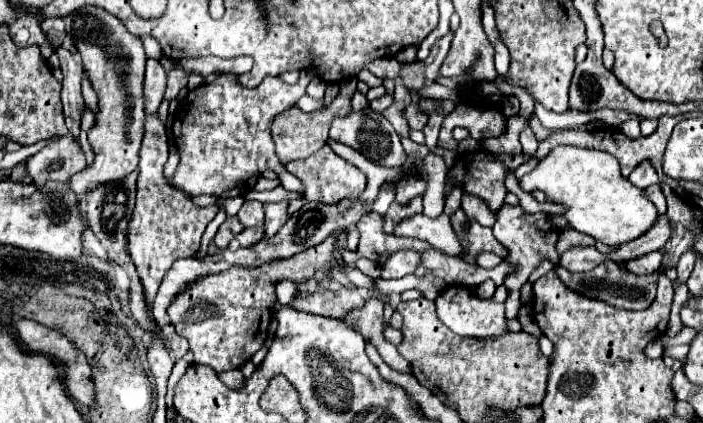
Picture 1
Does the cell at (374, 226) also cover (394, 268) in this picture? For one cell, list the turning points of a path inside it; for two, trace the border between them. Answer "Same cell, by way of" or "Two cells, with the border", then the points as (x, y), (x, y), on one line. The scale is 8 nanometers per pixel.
Two cells, with the border (381, 267), (386, 263), (386, 260), (388, 260), (388, 258), (392, 256), (392, 254), (395, 254), (400, 250), (413, 250), (414, 252), (421, 253)

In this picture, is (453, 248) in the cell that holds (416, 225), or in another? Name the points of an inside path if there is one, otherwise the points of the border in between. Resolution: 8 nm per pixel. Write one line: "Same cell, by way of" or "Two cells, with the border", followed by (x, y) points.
Same cell, by way of (437, 227)

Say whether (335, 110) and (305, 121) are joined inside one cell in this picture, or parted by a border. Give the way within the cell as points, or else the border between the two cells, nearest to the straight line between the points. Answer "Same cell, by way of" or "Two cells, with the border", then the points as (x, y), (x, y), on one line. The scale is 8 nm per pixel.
Same cell, by way of (320, 118)

